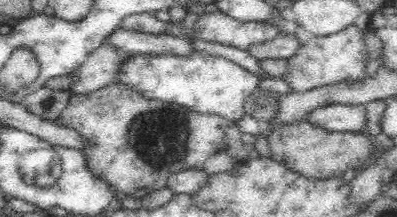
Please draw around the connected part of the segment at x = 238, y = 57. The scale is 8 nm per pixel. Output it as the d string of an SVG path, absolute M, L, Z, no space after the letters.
M191 36L188 38L191 46L194 50L205 52L207 54L221 56L223 58L228 58L233 62L239 64L239 66L245 67L245 70L251 72L251 74L256 75L259 79L265 80L265 78L269 78L269 73L261 67L260 60L253 58L253 56L249 56L245 50L241 50L240 48L234 46L222 45L221 43L209 42L199 37Z

